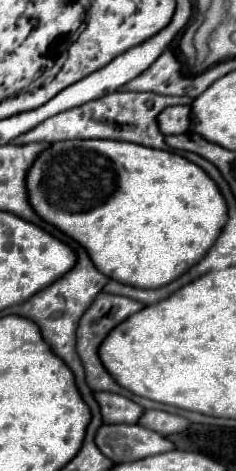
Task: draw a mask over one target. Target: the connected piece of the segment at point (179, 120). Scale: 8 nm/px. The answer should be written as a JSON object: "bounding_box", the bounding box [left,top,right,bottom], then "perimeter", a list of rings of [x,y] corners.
{"bounding_box":[158,105,190,135],"perimeter":[[[184,105],[184,107],[168,107],[160,113],[160,119],[158,119],[158,127],[164,135],[180,135],[180,133],[186,133],[188,127],[190,127],[190,107]]]}

